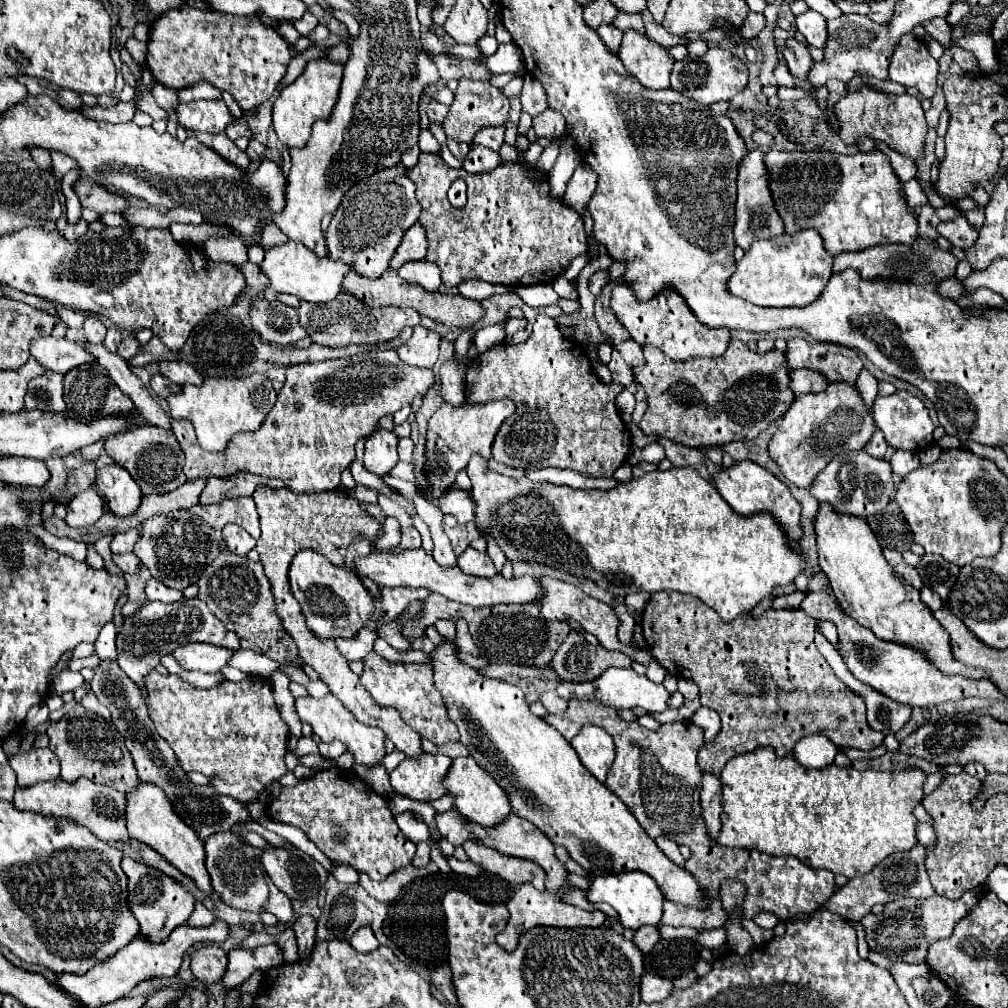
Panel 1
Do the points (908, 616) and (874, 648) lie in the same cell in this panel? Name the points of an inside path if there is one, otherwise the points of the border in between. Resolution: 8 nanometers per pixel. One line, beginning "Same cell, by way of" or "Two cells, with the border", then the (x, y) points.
Two cells, with the border (851, 616), (861, 626), (871, 630), (877, 638), (885, 640), (885, 642), (895, 642), (895, 644), (914, 648), (925, 655)

